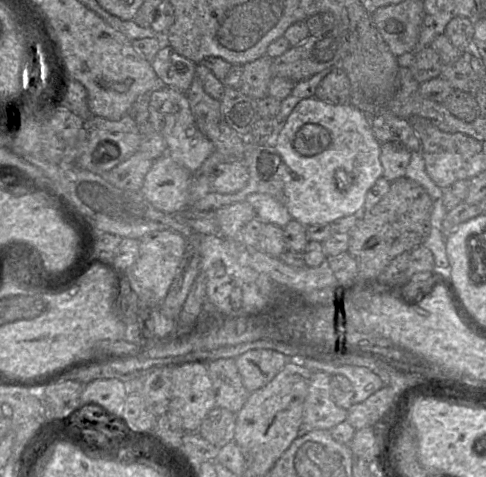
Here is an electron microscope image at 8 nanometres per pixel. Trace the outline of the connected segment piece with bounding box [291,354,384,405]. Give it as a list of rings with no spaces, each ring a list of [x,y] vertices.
[[[301,354],[291,357],[292,362],[301,364],[310,371],[322,371],[329,375],[343,375],[352,384],[354,396],[352,405],[365,401],[372,394],[384,387],[382,379],[366,367],[354,365],[333,365],[316,360],[316,356]]]

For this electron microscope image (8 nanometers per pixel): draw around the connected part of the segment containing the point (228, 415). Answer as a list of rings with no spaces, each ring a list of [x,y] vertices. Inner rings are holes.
[[[215,406],[201,423],[198,433],[211,444],[222,447],[234,439],[236,414]]]

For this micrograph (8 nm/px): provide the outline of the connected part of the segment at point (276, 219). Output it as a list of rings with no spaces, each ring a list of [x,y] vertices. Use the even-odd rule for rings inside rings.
[[[251,193],[246,201],[255,209],[257,218],[263,223],[270,223],[284,228],[293,220],[285,203],[266,193]]]

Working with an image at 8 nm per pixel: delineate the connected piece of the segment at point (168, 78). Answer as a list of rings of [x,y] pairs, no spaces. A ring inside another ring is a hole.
[[[170,45],[162,47],[151,65],[165,86],[186,93],[196,76],[196,64],[178,54]]]

